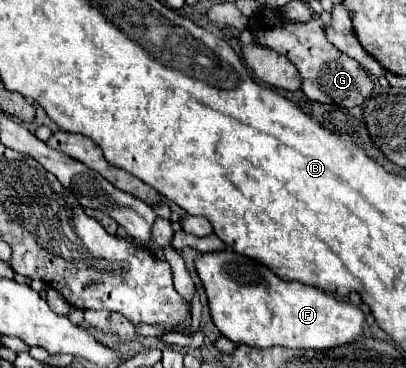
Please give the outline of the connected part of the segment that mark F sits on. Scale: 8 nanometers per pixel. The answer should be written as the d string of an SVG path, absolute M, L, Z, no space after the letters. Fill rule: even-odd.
M231 249L203 253L195 259L193 265L205 287L215 327L233 343L245 343L249 347L281 345L289 349L331 349L333 345L345 345L357 337L363 337L365 317L359 307L337 301L317 287L309 287L297 281L283 281L265 265Z

